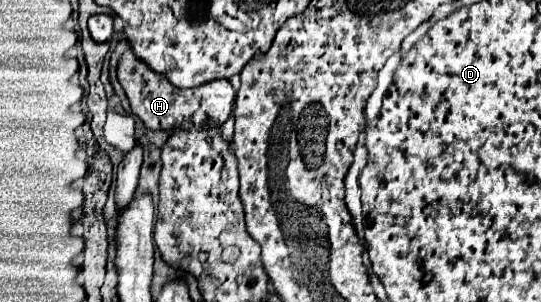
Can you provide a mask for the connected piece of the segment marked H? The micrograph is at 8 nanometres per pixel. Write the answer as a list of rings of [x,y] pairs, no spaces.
[[[126,50],[120,56],[116,72],[118,82],[122,84],[126,98],[130,102],[132,114],[138,116],[150,130],[172,130],[174,126],[188,126],[192,124],[192,114],[196,110],[206,112],[210,116],[210,124],[224,124],[234,106],[236,90],[228,80],[212,80],[208,84],[202,84],[200,88],[188,88],[188,90],[172,88],[172,84],[168,84],[164,76],[156,76],[156,72],[152,72],[146,64],[140,64],[140,60],[136,60],[132,50]]]

